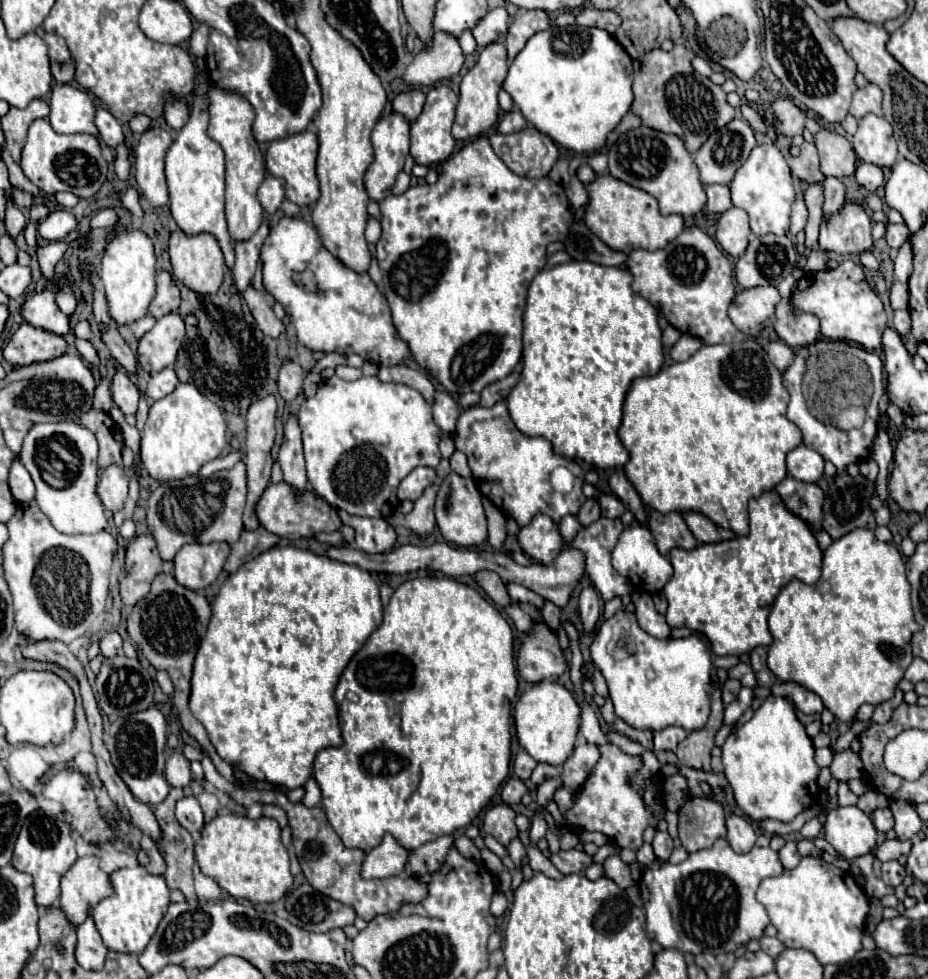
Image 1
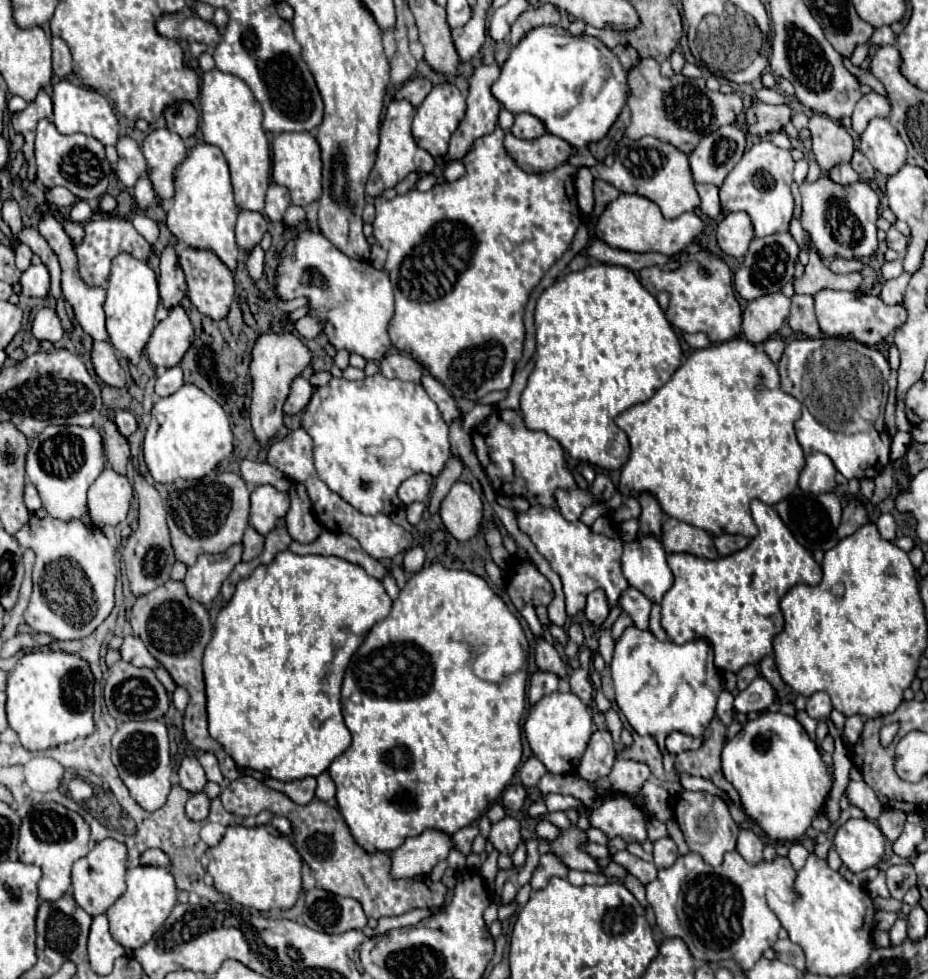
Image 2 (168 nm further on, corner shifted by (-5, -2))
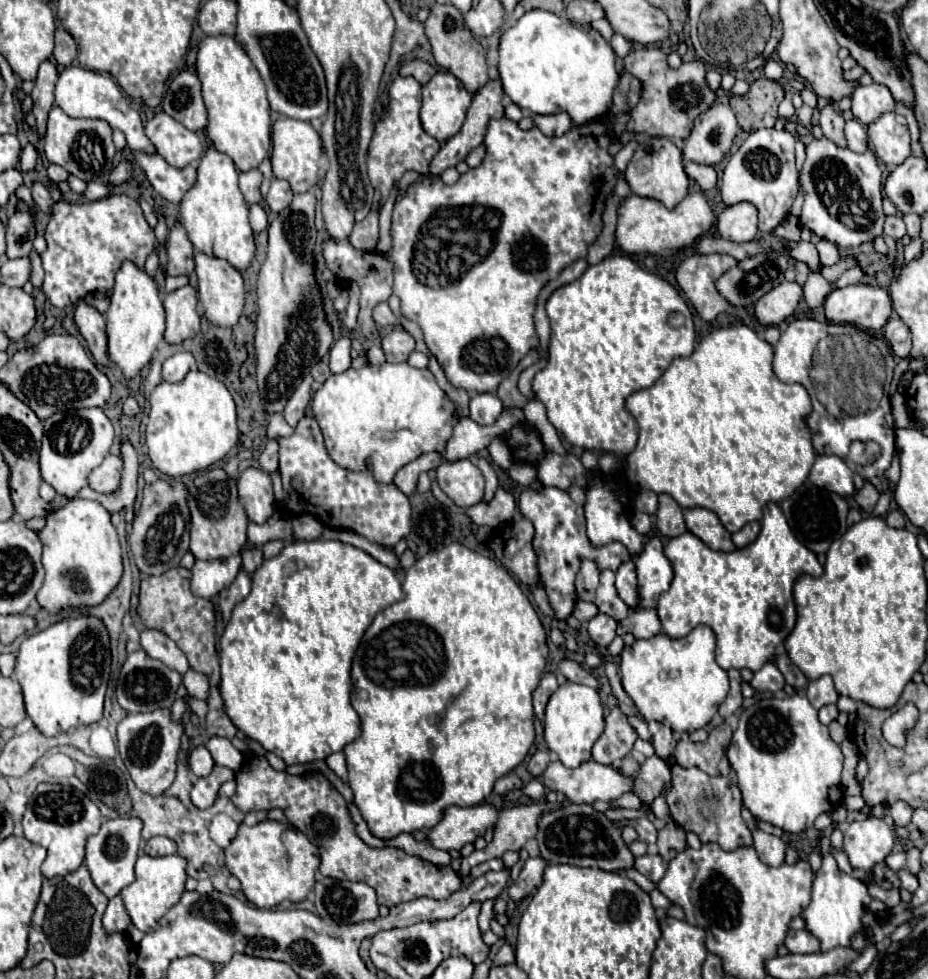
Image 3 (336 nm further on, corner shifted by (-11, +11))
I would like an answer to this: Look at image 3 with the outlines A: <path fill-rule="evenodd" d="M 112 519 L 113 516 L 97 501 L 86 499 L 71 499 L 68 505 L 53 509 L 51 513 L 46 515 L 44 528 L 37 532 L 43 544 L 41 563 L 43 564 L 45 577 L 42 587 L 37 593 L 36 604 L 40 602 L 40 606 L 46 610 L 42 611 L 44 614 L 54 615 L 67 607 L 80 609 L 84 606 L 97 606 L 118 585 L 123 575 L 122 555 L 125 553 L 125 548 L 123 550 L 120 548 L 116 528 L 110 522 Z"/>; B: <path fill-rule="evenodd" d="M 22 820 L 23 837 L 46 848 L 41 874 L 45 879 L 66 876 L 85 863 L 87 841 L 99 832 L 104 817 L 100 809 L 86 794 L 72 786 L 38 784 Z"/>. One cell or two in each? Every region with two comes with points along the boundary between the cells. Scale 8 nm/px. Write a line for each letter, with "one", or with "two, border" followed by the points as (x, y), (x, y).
A: one
B: one

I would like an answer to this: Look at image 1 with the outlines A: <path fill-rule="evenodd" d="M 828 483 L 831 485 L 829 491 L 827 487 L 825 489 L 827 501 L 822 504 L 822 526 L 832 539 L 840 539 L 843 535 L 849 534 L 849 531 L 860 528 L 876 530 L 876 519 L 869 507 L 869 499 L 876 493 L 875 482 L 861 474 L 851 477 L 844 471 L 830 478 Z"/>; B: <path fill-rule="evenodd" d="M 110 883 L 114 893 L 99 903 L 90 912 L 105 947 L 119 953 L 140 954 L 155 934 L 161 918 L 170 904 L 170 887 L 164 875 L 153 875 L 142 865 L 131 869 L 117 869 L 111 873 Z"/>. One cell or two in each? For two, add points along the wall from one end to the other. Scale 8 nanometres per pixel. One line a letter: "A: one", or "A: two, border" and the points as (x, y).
A: one
B: one

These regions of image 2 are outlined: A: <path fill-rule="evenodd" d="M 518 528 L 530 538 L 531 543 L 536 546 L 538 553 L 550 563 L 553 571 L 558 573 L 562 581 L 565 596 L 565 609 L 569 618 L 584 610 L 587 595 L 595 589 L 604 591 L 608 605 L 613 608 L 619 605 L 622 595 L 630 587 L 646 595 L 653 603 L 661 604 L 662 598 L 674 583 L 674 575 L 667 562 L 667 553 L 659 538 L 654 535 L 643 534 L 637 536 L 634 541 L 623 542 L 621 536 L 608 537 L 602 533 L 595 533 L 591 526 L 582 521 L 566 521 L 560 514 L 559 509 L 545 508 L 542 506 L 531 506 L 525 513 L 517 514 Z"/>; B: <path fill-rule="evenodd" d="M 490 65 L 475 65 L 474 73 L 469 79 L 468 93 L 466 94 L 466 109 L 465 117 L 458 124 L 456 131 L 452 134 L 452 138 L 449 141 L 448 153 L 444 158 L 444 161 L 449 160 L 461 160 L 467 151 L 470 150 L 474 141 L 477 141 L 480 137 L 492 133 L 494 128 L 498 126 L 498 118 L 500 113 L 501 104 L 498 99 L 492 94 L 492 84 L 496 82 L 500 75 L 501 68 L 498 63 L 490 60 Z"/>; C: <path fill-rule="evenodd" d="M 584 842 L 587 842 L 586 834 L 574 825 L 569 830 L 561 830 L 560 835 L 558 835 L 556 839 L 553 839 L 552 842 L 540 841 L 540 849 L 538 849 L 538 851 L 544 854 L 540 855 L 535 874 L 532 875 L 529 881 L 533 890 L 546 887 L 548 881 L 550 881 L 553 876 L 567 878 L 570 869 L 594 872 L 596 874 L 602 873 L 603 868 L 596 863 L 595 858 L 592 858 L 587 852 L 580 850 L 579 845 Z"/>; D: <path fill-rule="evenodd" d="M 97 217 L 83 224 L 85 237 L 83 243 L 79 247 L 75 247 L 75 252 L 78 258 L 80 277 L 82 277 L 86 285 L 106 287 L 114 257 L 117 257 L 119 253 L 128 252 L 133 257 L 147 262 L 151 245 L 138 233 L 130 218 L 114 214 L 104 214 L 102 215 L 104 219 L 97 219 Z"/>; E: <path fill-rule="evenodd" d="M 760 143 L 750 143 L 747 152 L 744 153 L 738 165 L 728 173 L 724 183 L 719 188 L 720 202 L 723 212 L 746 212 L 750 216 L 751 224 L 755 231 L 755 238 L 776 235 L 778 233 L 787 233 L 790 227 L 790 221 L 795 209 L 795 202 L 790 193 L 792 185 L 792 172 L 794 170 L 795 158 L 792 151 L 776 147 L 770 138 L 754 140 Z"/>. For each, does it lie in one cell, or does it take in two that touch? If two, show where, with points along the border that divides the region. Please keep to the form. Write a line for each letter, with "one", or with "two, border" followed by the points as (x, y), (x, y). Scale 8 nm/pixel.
A: two, border (623, 542), (619, 563), (622, 575), (630, 586)
B: one
C: two, border (544, 853), (553, 852), (568, 870)
D: one
E: one

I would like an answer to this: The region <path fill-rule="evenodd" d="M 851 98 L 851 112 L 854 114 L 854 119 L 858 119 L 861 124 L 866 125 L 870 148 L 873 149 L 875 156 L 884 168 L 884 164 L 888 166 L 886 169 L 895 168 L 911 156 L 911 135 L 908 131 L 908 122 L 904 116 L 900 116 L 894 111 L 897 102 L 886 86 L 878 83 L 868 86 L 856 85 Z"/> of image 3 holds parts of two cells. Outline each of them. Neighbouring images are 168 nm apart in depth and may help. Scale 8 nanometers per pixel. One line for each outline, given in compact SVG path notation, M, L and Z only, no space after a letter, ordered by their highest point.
M883 84L856 85L851 95L851 112L861 124L870 125L886 112L895 112L896 103L890 90Z
M886 112L867 125L870 148L882 166L895 168L911 156L911 135L908 122L896 112Z

